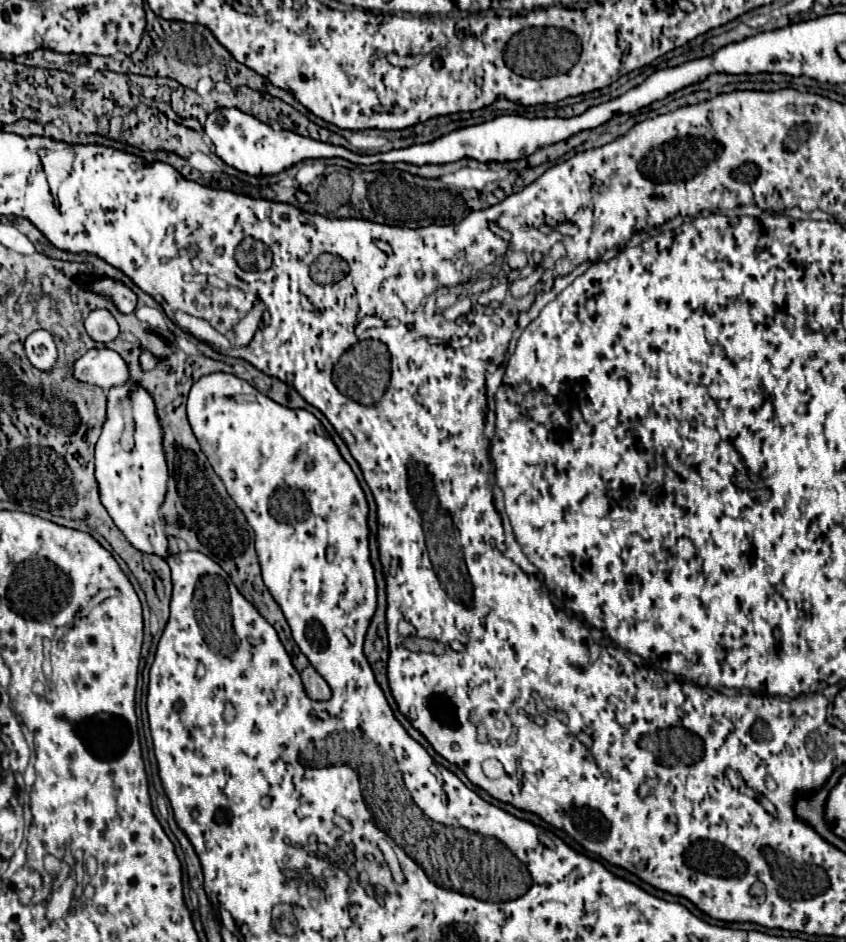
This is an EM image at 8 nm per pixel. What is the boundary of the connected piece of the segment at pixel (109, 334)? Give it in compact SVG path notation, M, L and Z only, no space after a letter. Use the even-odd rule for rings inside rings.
M92 310L86 318L86 332L98 344L108 344L118 336L118 322L108 310Z

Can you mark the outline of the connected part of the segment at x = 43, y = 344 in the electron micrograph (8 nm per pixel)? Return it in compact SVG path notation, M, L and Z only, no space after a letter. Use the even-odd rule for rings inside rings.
M46 330L31 333L24 341L24 349L30 363L39 370L50 370L56 362L56 344Z

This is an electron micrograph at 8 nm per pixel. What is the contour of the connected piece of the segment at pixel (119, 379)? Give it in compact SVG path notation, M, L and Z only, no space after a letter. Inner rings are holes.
M92 348L74 364L74 374L80 382L96 384L104 390L128 382L126 362L108 348Z

